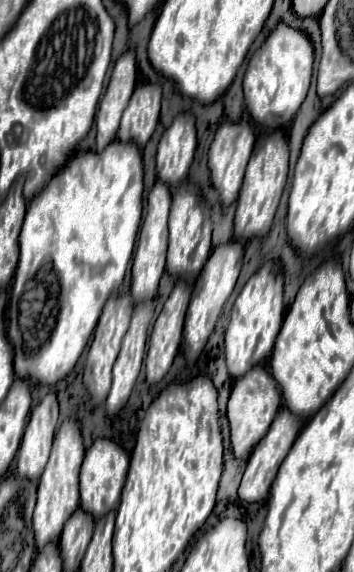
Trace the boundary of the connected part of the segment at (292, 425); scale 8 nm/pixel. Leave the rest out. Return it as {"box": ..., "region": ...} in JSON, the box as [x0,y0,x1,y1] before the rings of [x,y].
{"box":[238,409,302,503],"region":[[[282,409],[276,415],[272,427],[264,435],[264,439],[254,447],[254,451],[252,451],[252,455],[248,459],[248,467],[244,471],[244,477],[242,477],[242,483],[240,483],[240,491],[238,491],[242,501],[246,501],[246,503],[256,503],[256,501],[264,503],[268,499],[270,485],[272,485],[272,481],[274,481],[274,477],[278,473],[278,467],[284,461],[286,453],[290,451],[300,427],[302,427],[302,421],[298,421],[298,417],[290,417],[290,413],[286,413],[286,409]]]}

